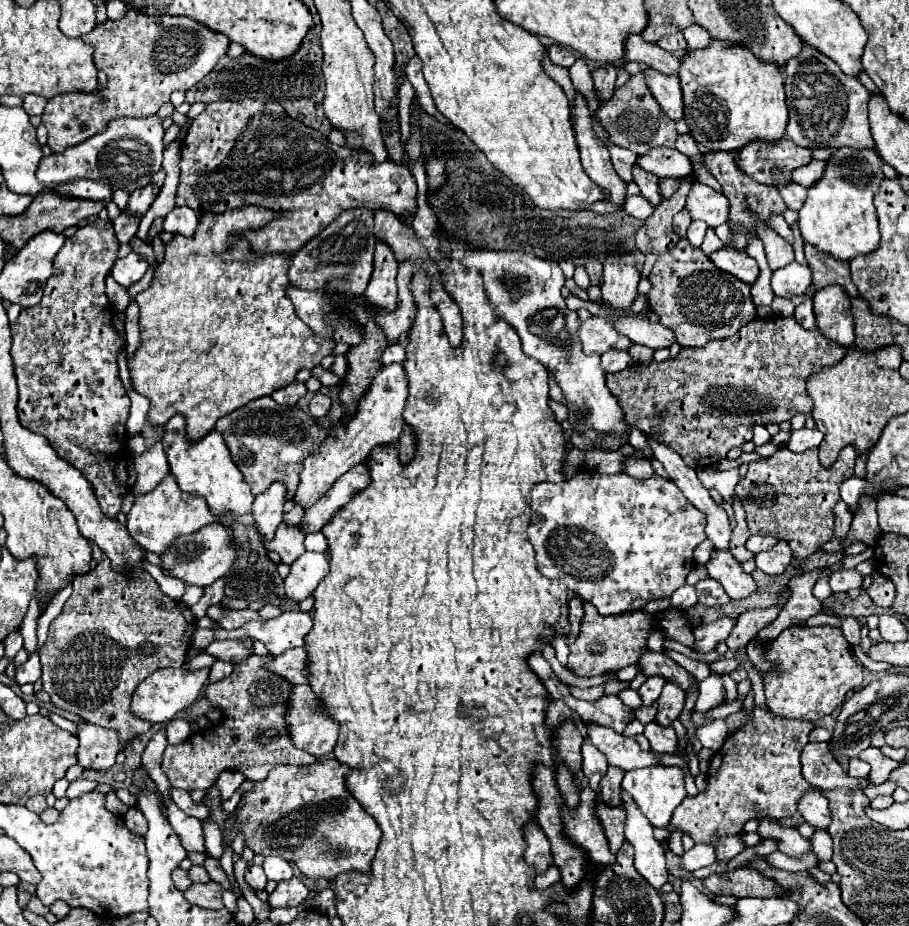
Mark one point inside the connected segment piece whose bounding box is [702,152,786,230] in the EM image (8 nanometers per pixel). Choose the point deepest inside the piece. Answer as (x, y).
(744, 194)

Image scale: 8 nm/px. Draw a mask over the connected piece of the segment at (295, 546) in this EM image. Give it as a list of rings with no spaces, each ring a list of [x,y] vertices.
[[[282,522],[278,528],[276,528],[276,534],[272,540],[264,540],[266,548],[268,550],[274,550],[282,556],[282,562],[284,564],[292,564],[300,554],[306,552],[304,548],[304,530],[302,530],[302,524],[286,524]]]

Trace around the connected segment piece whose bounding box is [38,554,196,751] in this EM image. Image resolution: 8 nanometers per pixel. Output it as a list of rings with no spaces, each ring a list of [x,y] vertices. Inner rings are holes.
[[[102,554],[102,560],[96,564],[96,568],[86,572],[86,576],[76,576],[72,586],[74,592],[66,600],[62,614],[50,624],[46,644],[38,648],[44,692],[50,696],[54,706],[64,708],[92,724],[116,728],[122,736],[124,746],[121,751],[124,751],[130,738],[146,734],[152,728],[152,724],[138,720],[138,716],[130,712],[130,700],[136,684],[154,670],[180,668],[184,664],[186,652],[192,646],[192,634],[196,632],[196,616],[184,602],[166,596],[146,570],[134,572],[134,576],[114,572],[110,560],[106,560],[106,554]]]

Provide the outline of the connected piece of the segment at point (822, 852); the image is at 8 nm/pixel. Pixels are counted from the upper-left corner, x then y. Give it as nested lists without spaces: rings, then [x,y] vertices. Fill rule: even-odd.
[[[816,828],[812,838],[812,848],[814,848],[814,854],[818,856],[820,862],[826,862],[832,858],[832,836],[828,834],[828,830],[822,830],[822,828]]]

